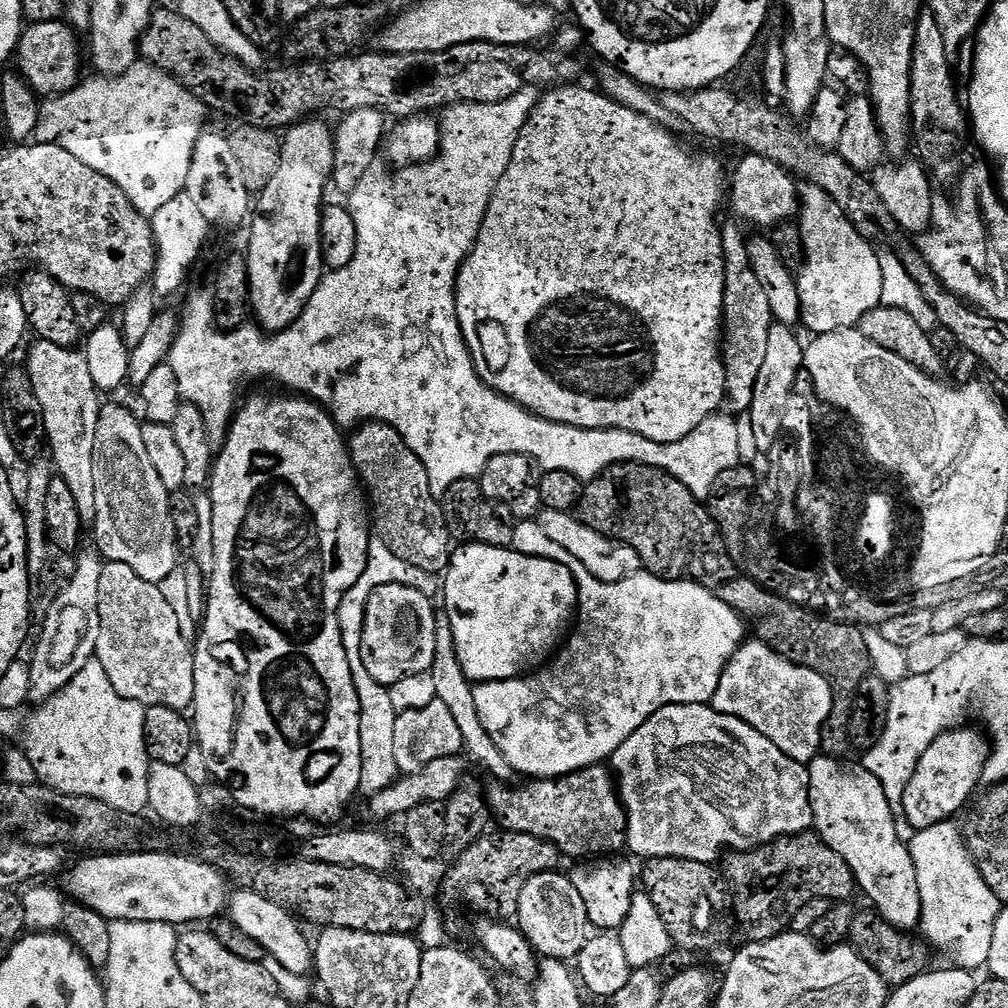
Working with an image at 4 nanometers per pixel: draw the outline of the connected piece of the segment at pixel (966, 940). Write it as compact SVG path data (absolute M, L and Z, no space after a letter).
M945 822L919 829L910 840L922 902L919 927L924 928L933 945L936 943L948 955L949 965L965 970L983 969L988 962L990 942L1002 905L972 861L963 831L954 825Z

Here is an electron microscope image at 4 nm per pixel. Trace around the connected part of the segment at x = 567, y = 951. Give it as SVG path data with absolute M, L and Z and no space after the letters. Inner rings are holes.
M557 870L532 876L520 895L515 919L534 953L550 960L572 962L590 938L590 925L578 890L574 890L571 879L562 873Z

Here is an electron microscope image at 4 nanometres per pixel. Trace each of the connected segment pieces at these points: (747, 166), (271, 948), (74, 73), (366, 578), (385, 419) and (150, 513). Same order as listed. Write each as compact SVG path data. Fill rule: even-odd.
M753 156L743 157L745 160L730 176L730 200L732 196L732 212L740 220L753 224L756 230L771 230L778 224L791 221L799 213L800 194L797 181L792 173L782 166L770 162L770 158Z
M236 890L231 893L226 905L227 915L235 922L250 938L255 938L271 959L276 960L290 974L298 974L307 977L314 968L314 948L304 937L301 921L288 909L262 898L262 894L247 890Z
M63 19L41 24L28 24L20 35L18 61L19 75L27 80L33 92L40 98L61 96L81 83L80 76L80 40L75 28Z
M372 536L368 539L368 560L361 578L343 595L339 603L338 618L342 642L348 651L348 662L352 682L356 687L358 702L360 703L360 737L362 738L362 776L360 787L365 793L371 794L388 788L398 779L400 767L394 762L394 722L398 713L394 706L390 706L390 694L383 684L374 682L366 670L366 662L362 662L360 647L362 646L362 626L365 625L365 610L370 594L378 586L397 583L396 576L402 571L397 555L394 554L380 537Z
M523 88L518 94L514 94L502 102L494 102L493 104L453 104L452 107L443 109L441 116L444 117L439 117L438 123L443 135L440 137L440 150L431 160L425 160L423 164L410 164L401 167L399 170L393 171L396 172L393 176L387 176L386 173L379 172L379 170L368 172L366 178L362 178L362 182L358 182L358 186L354 186L354 190L347 193L346 196L347 210L354 218L354 226L358 230L356 256L346 267L328 270L321 275L320 285L314 290L310 302L302 310L300 317L289 328L284 328L280 332L266 334L263 328L246 322L241 328L235 328L233 332L222 332L216 326L211 295L204 291L198 293L197 296L189 298L188 305L184 308L184 321L181 324L179 321L176 338L167 349L166 362L174 370L174 378L178 378L181 401L198 406L198 410L202 410L202 418L206 418L206 426L213 445L223 445L224 438L228 434L228 425L232 423L232 418L238 411L236 391L243 386L244 380L268 379L273 380L276 384L285 384L288 387L285 389L319 404L336 421L337 425L343 426L345 429L355 429L361 422L379 422L390 425L402 436L406 446L420 459L429 478L430 490L438 498L443 497L447 488L456 487L460 481L479 477L480 471L486 466L486 462L490 462L490 458L494 458L498 454L522 454L523 456L529 456L541 469L566 470L585 482L593 480L600 472L605 472L612 464L645 464L646 466L654 466L664 472L668 472L674 478L678 478L678 482L682 482L682 486L686 486L686 490L690 490L690 494L694 494L697 500L701 502L707 501L710 490L714 486L714 478L718 478L718 474L722 474L722 470L730 470L740 464L739 438L742 435L742 429L732 421L735 419L731 415L717 414L715 416L707 416L686 438L682 438L673 444L659 444L653 440L642 438L633 432L623 432L617 428L607 430L603 428L575 428L569 424L556 424L553 420L543 420L541 416L535 416L534 413L527 412L520 404L506 399L505 396L500 395L499 392L495 392L493 388L482 383L475 366L472 364L472 355L468 352L468 347L458 322L458 314L456 313L456 275L460 273L460 266L464 263L464 259L472 253L472 248L476 244L480 227L484 221L484 215L490 206L490 198L494 194L502 174L506 174L506 166L510 166L510 158L514 154L514 146L518 142L518 134L522 134L522 126L526 126L526 122L534 110L534 106L539 102L541 95L541 89Z
M105 403L100 410L98 434L94 434L94 548L105 561L130 566L130 570L134 570L138 578L146 578L146 582L151 584L161 584L168 574L177 571L182 560L182 549L176 543L174 522L168 513L170 493L166 486L162 486L162 478L158 478L154 465L146 455L146 445L142 439L142 420L137 413L136 416L120 404Z

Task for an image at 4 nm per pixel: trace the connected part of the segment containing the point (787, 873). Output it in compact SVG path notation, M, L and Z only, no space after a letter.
M809 830L807 832L799 832L796 836L784 836L780 840L775 840L772 844L763 844L760 848L753 848L750 852L732 852L725 855L722 860L724 864L724 872L722 868L722 876L726 881L727 891L730 893L730 908L734 913L736 911L736 920L744 927L744 932L748 935L749 941L755 942L758 940L769 940L775 936L779 936L781 932L789 931L791 926L791 919L794 918L794 914L798 910L802 909L802 906L806 905L806 902L811 902L815 899L828 899L833 902L848 902L853 898L852 895L857 895L858 889L856 886L856 875L850 870L850 866L846 866L846 862L841 858L837 852L826 843L826 841L820 839L816 835L815 831Z

